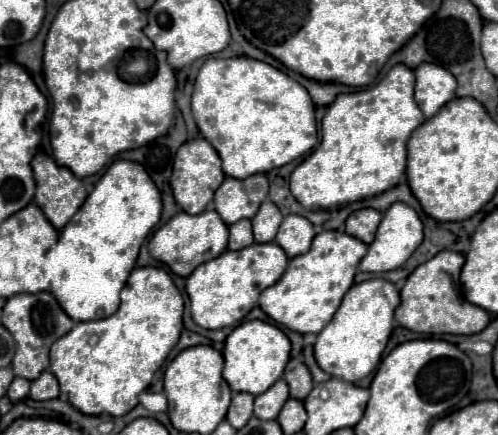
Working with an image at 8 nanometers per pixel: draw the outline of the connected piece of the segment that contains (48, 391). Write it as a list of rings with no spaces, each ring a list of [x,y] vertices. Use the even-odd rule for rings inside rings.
[[[51,371],[41,373],[41,377],[37,377],[31,383],[31,395],[29,397],[35,401],[47,401],[47,399],[59,397],[59,383]]]

